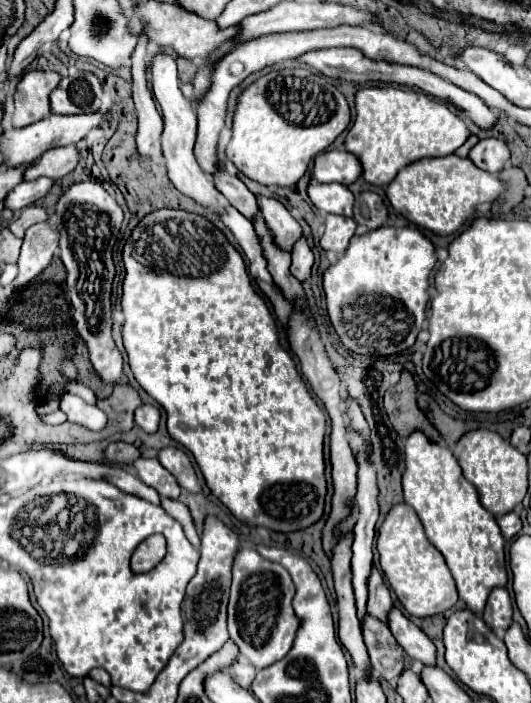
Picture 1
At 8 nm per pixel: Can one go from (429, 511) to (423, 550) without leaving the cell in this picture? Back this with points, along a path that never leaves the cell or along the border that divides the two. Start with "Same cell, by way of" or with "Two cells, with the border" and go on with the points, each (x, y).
Two cells, with the border (405, 503), (409, 504), (416, 511), (416, 514), (418, 514), (422, 521), (428, 540), (444, 556), (446, 564), (454, 577), (459, 598)

